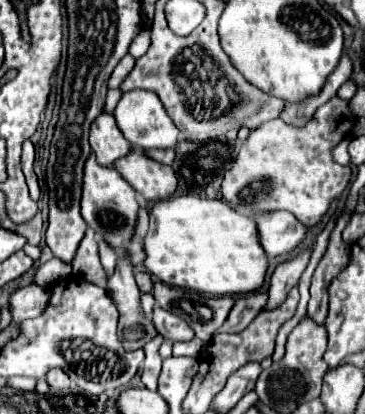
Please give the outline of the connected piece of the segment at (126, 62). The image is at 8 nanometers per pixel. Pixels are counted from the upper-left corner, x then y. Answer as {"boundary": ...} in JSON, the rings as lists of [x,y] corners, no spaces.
{"boundary":[[[127,54],[127,56],[123,56],[121,58],[121,62],[115,66],[115,70],[113,70],[113,74],[111,74],[111,78],[108,80],[108,88],[115,89],[121,82],[123,82],[123,78],[133,70],[133,66],[135,66],[135,58],[131,56],[131,54]]]}

